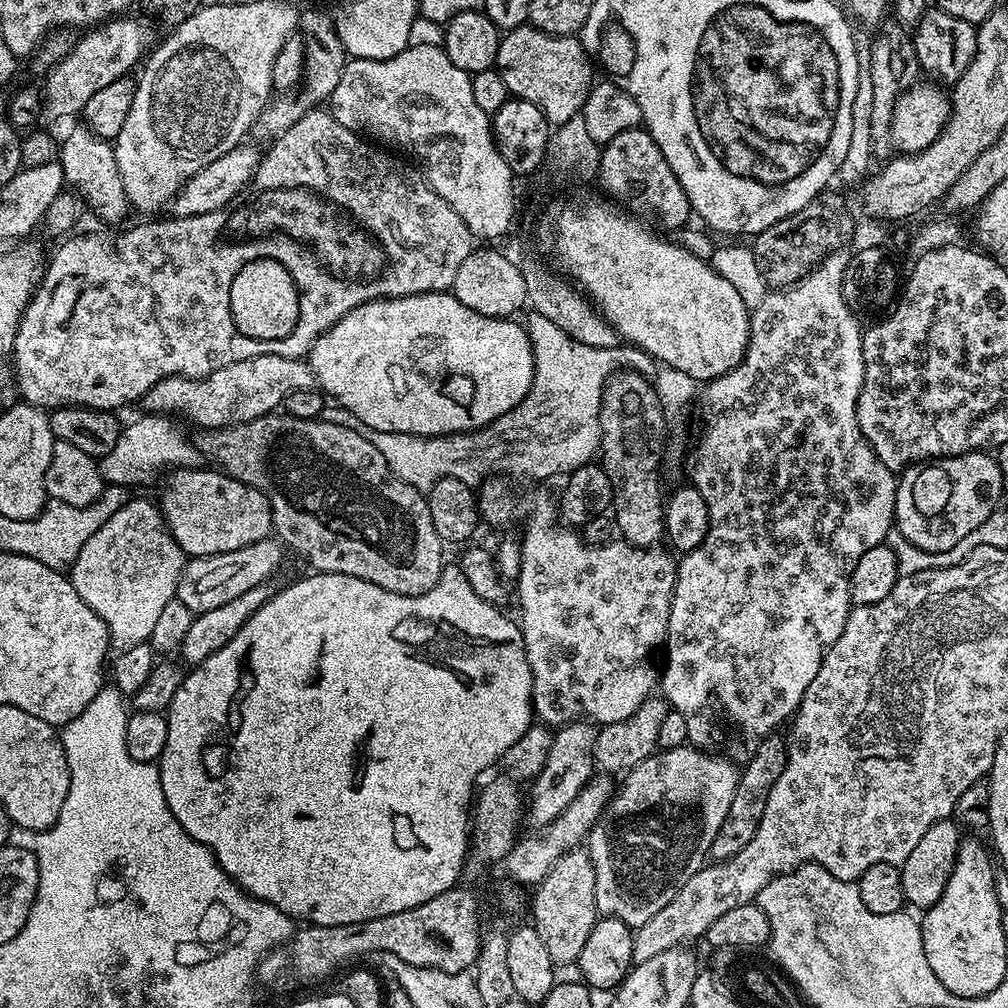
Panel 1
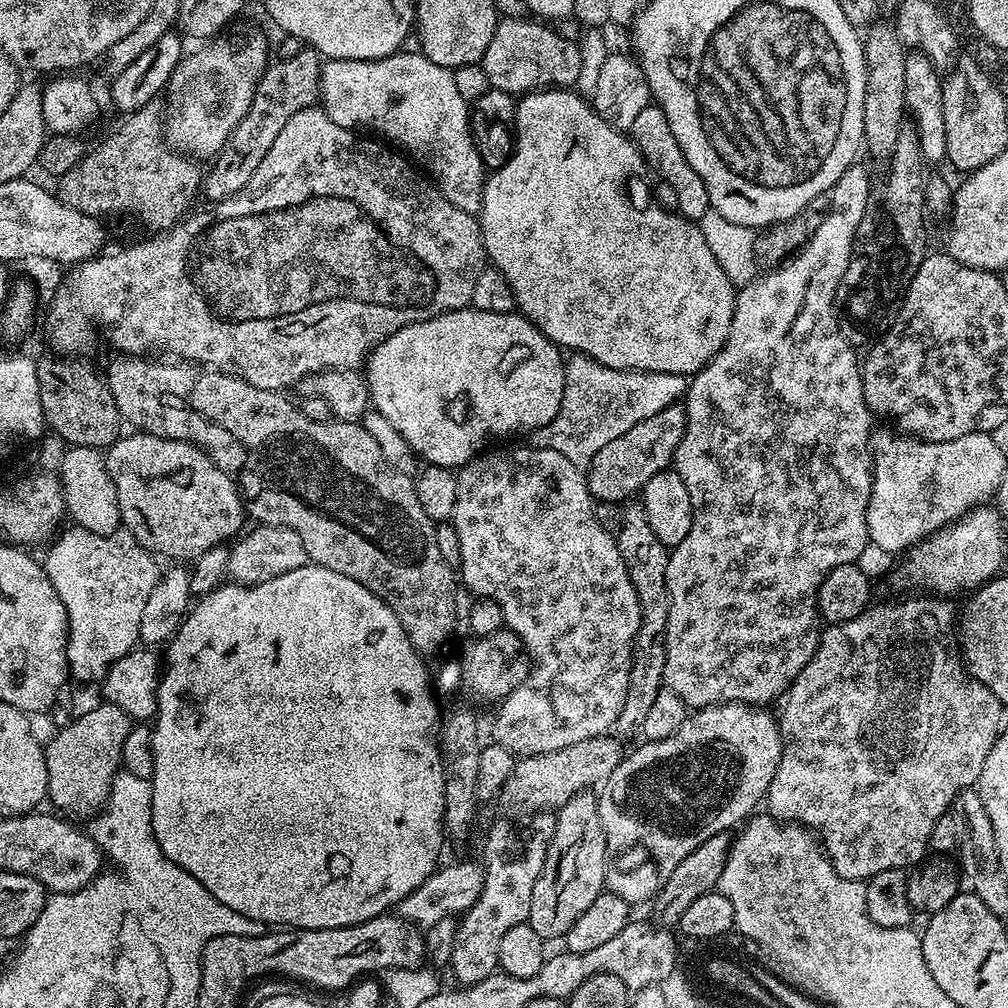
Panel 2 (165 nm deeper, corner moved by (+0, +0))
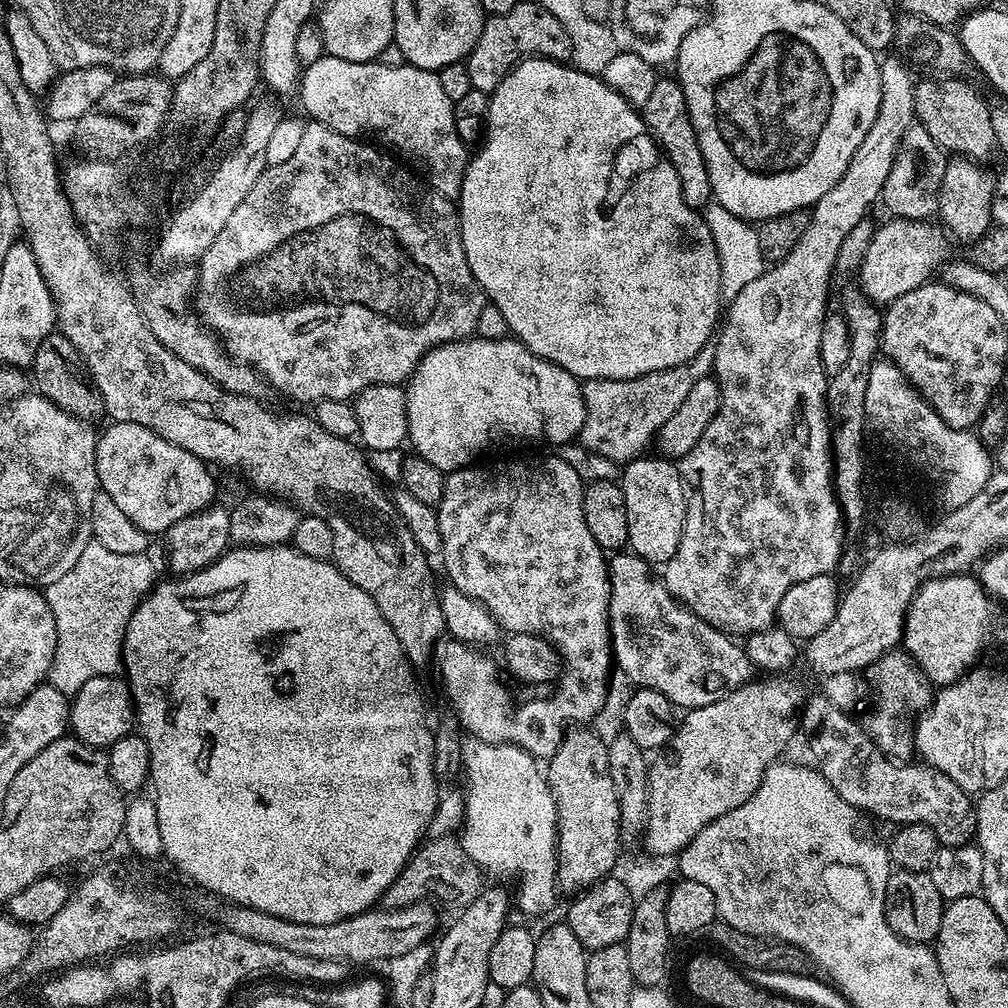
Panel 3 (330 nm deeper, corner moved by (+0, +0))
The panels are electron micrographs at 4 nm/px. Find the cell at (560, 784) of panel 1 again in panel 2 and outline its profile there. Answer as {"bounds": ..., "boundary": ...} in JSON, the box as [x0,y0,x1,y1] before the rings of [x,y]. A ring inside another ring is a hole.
{"bounds":[450,811,556,985],"boundary":[[[551,811],[532,812],[529,817],[529,820],[521,822],[517,832],[508,820],[498,821],[488,832],[482,859],[483,884],[480,895],[457,923],[450,963],[450,971],[456,975],[457,985],[477,984],[482,982],[482,978],[493,975],[500,968],[498,949],[502,947],[506,930],[528,923],[534,882],[538,882],[542,874],[542,866],[556,829],[556,817]]]}

